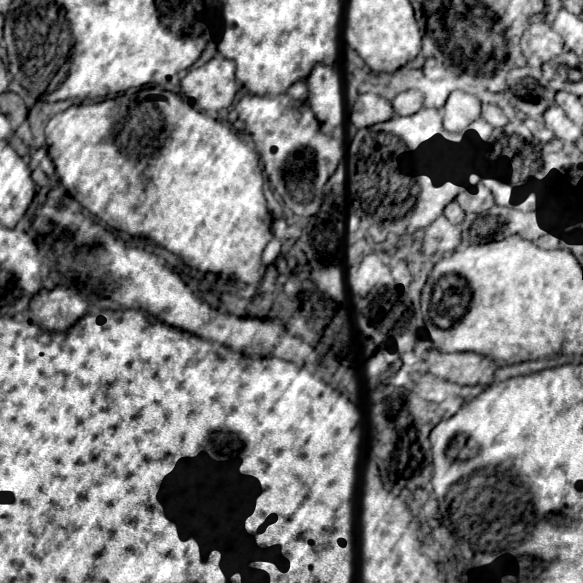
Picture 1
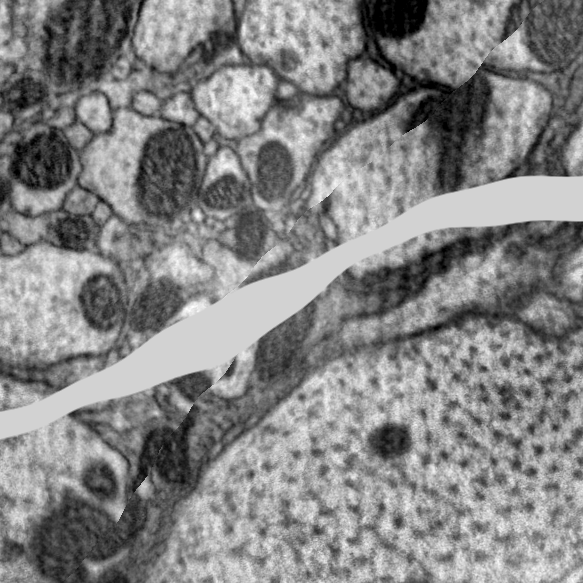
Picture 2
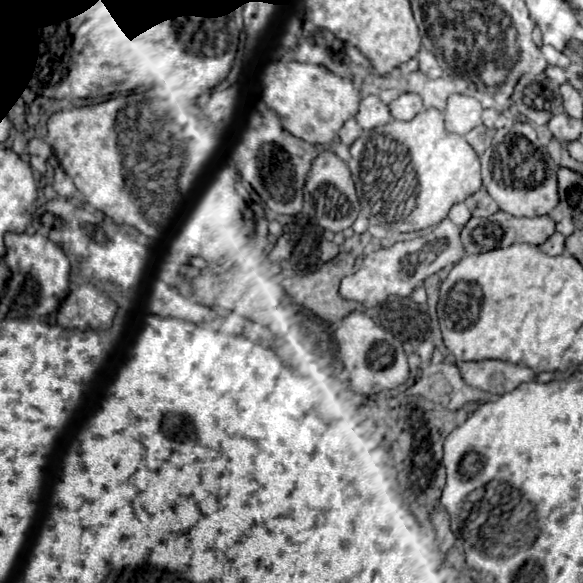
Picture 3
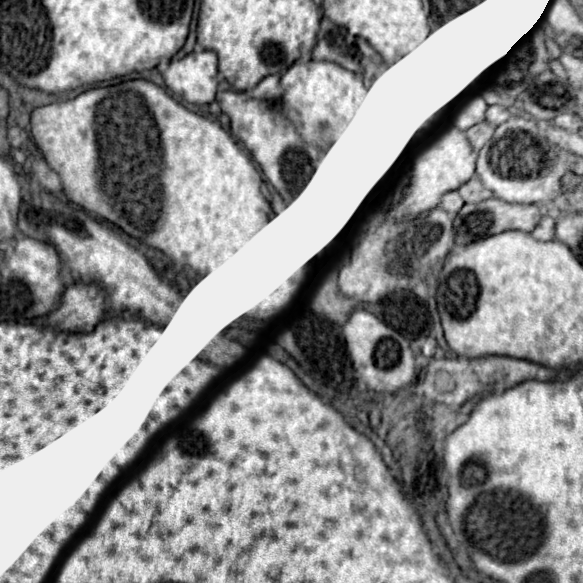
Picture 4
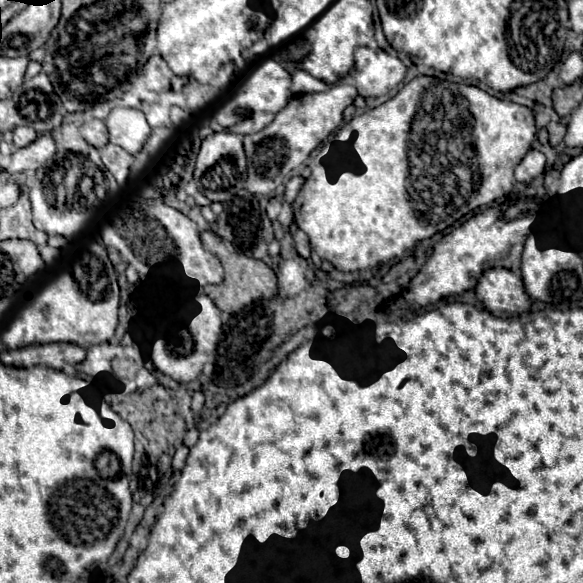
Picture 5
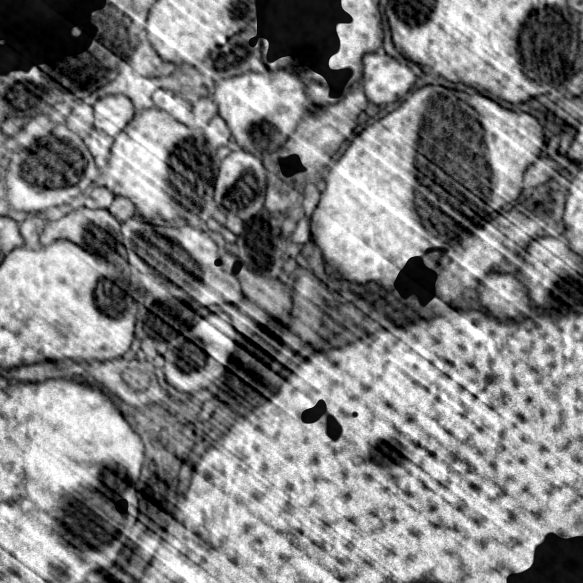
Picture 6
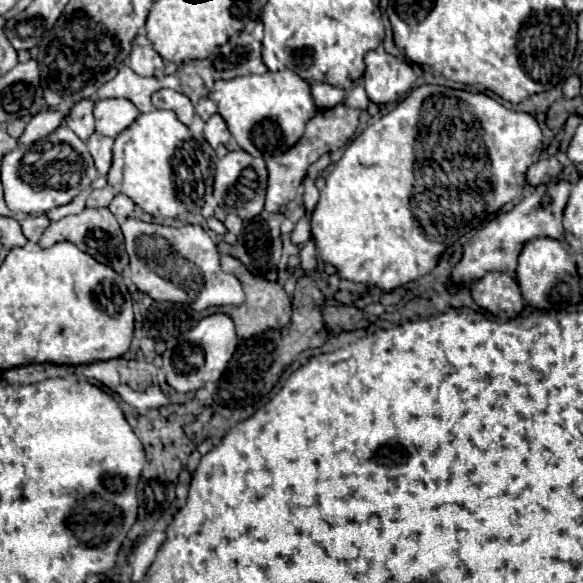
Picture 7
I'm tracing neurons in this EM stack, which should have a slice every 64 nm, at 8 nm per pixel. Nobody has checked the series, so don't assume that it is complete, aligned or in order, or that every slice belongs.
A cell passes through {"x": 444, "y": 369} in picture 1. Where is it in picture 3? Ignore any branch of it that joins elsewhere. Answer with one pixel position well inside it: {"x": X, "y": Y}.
{"x": 496, "y": 377}

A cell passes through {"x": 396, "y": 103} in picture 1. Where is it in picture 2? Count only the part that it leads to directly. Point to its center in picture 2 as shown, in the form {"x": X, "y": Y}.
{"x": 147, "y": 104}

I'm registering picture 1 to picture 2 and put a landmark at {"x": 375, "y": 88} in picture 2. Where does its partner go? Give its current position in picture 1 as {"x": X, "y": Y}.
{"x": 206, "y": 88}

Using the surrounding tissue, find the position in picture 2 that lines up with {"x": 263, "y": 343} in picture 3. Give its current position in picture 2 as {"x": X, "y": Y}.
{"x": 315, "y": 362}

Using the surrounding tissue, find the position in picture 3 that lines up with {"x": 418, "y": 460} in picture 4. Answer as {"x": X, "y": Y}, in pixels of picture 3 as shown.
{"x": 413, "y": 463}

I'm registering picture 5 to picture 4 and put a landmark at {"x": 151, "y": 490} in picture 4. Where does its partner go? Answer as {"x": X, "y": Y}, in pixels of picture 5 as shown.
{"x": 423, "y": 487}

